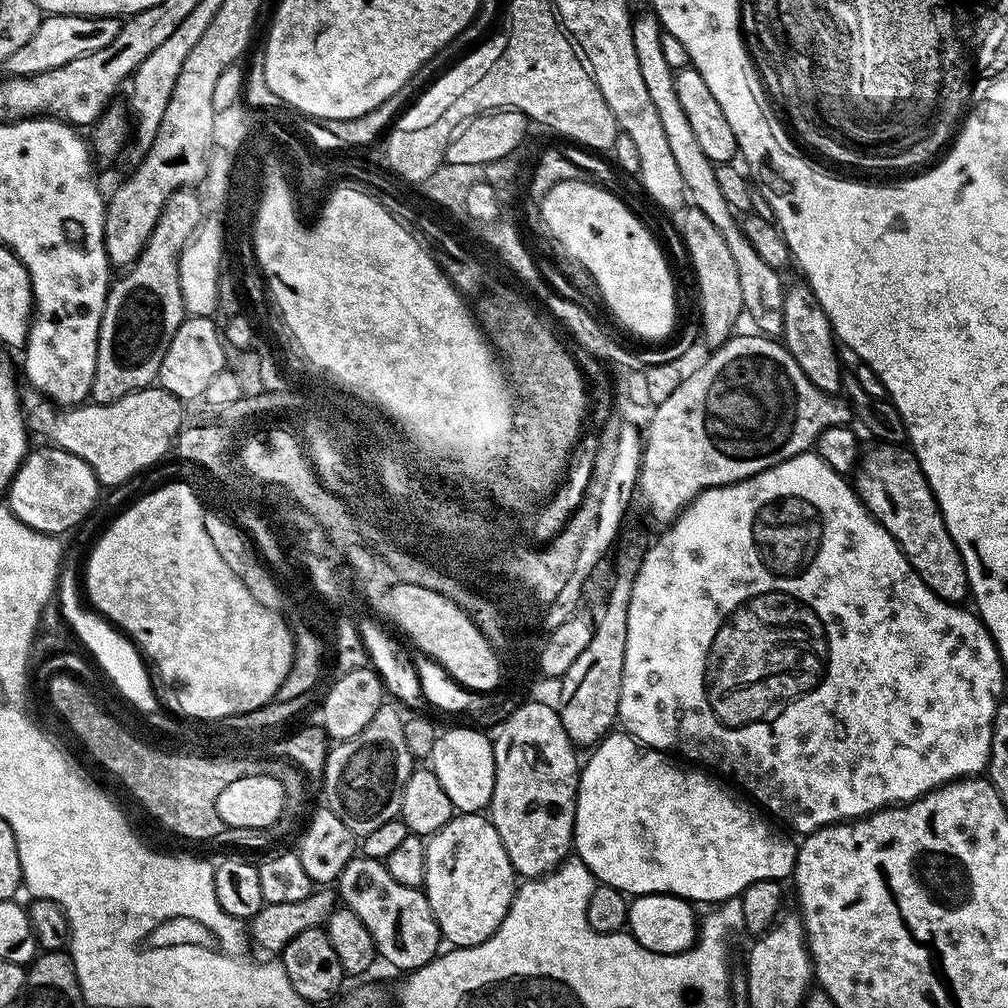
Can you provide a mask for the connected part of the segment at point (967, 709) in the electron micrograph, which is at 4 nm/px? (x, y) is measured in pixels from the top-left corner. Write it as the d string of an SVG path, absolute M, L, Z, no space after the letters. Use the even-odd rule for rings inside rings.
M809 450L797 454L796 457L792 457L788 461L778 462L774 467L762 470L761 473L756 473L752 477L738 481L736 484L722 485L719 488L710 488L698 493L691 504L685 505L680 510L679 516L661 531L664 533L661 534L660 541L657 544L655 541L647 549L641 569L638 570L637 578L634 579L634 586L630 595L629 617L626 621L625 673L622 674L618 717L623 731L640 741L646 748L654 748L665 754L675 754L677 757L685 756L685 758L680 758L688 762L695 762L700 766L707 766L709 769L717 768L717 770L712 770L719 773L721 777L729 776L729 778L724 777L729 781L737 780L745 788L743 791L749 797L756 796L757 801L755 800L755 803L765 813L771 814L777 821L780 819L785 820L788 824L793 824L800 831L800 834L817 832L819 828L825 828L828 824L858 820L869 816L872 812L879 812L881 808L908 804L911 800L916 800L919 796L925 796L927 792L932 792L952 780L972 778L983 773L988 767L988 759L990 758L994 714L996 708L1002 702L1003 696L1000 695L1004 692L1004 672L1006 672L1006 668L1005 665L1001 664L1000 651L996 649L996 644L992 641L987 626L980 621L979 615L972 610L967 612L967 607L951 604L942 598L938 598L938 594L934 594L934 590L930 590L930 586L926 586L926 582L922 582L922 578L913 570L912 563L900 548L900 543L868 513L868 507L856 495L855 487L849 481L847 484L844 480L847 479L841 473L833 472L832 468L826 466L826 462L822 462L822 458L816 455L815 451Z

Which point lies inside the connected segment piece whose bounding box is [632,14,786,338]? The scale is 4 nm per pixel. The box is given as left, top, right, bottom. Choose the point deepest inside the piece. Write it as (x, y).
(762, 291)

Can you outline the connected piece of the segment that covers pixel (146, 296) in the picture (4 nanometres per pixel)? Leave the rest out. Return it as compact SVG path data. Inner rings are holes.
M183 188L174 194L170 194L170 198L166 202L166 206L162 210L162 214L158 218L158 222L154 226L154 230L150 234L150 238L144 243L144 249L140 252L140 256L136 259L136 263L131 265L123 273L121 280L113 279L111 281L108 297L106 298L106 306L102 314L102 322L100 323L100 337L98 338L98 358L96 359L96 369L94 370L94 382L92 383L91 399L98 404L109 404L118 398L122 398L131 392L137 392L140 388L149 387L159 377L160 367L162 366L162 358L166 354L166 350L170 346L170 342L174 338L174 334L178 330L178 326L186 318L184 311L184 303L182 302L182 286L180 285L180 256L184 252L184 247L187 246L188 241L192 239L196 229L199 228L201 220L205 219L206 212L200 205L200 196L196 190L192 188Z

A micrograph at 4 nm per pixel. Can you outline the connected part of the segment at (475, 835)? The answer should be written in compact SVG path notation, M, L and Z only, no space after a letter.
M475 812L453 815L442 830L426 840L426 878L422 889L430 902L430 910L440 927L440 935L452 948L473 948L486 942L502 926L516 896L518 875L507 857L498 830L489 817Z

